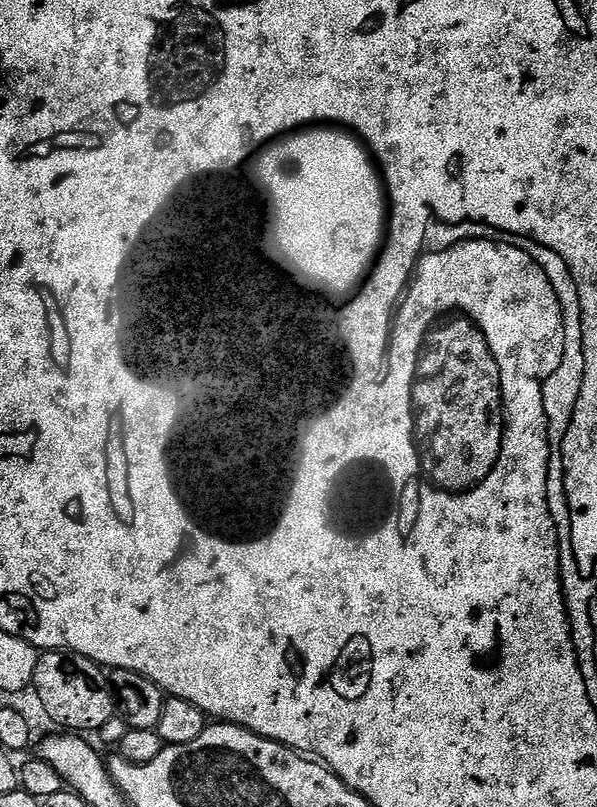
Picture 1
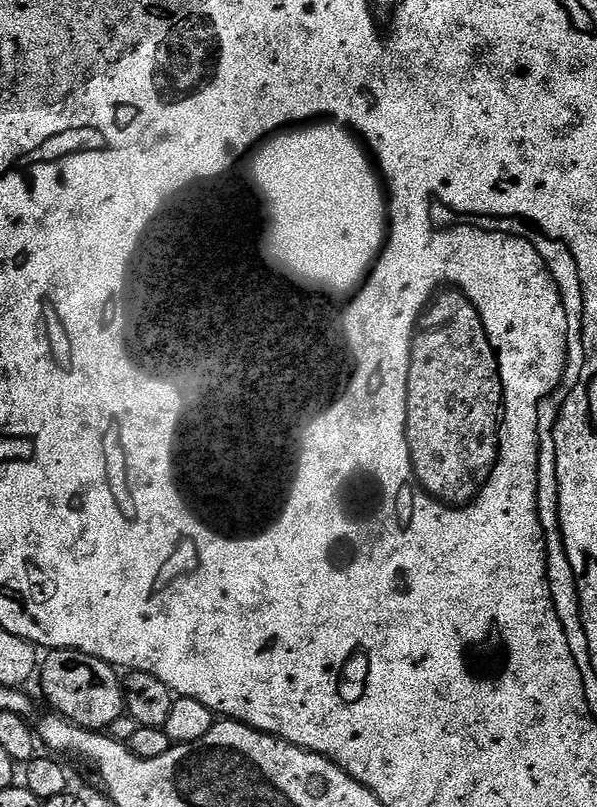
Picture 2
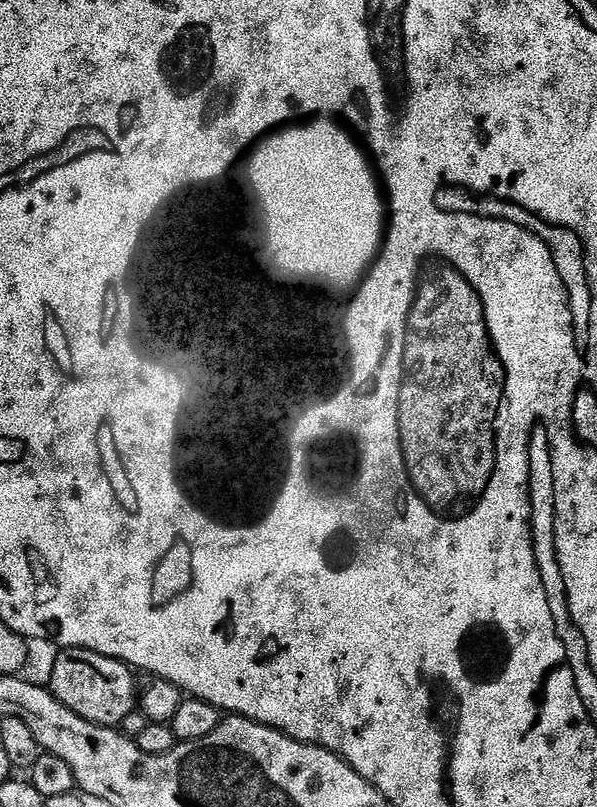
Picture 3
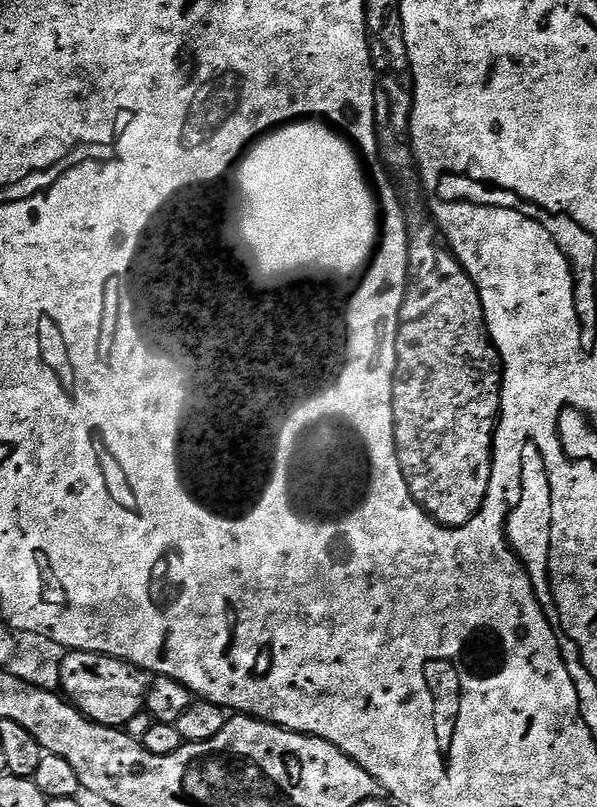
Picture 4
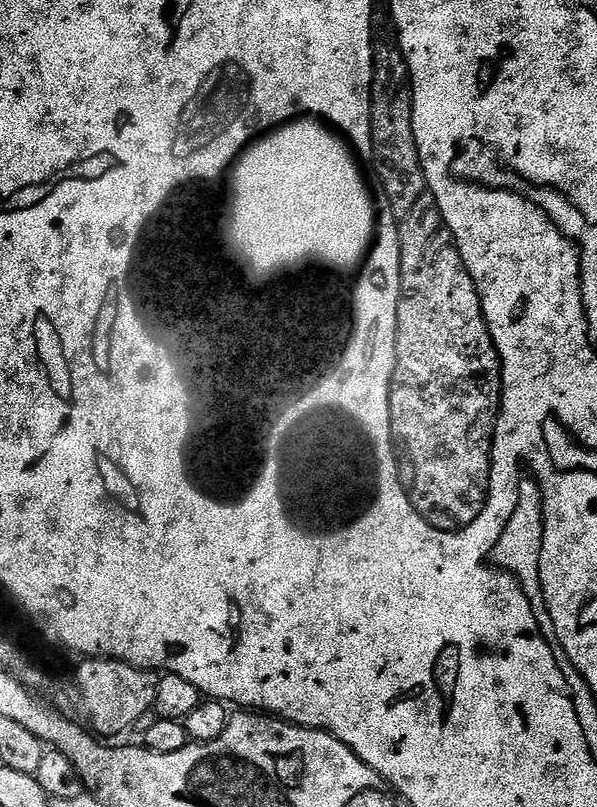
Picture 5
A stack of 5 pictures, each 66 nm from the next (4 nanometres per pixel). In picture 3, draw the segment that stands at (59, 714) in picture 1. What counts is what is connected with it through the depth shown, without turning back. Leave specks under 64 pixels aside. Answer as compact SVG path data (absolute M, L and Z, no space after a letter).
M66 648L57 653L56 661L52 664L50 690L54 698L78 714L78 718L91 724L100 724L104 728L116 728L131 712L137 711L138 680L133 669L124 661L85 648Z

